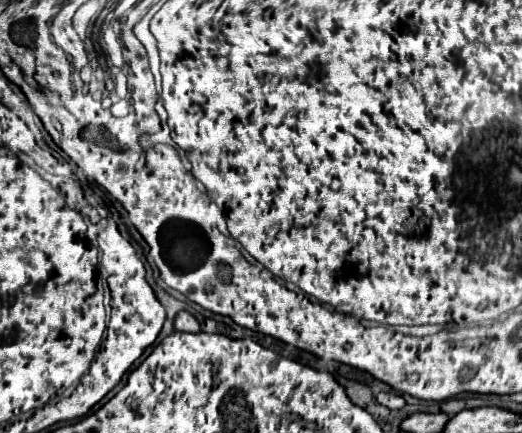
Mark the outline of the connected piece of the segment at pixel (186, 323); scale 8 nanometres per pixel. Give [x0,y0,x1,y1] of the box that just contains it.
[174,311,200,333]

